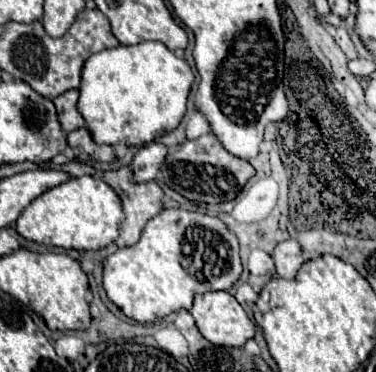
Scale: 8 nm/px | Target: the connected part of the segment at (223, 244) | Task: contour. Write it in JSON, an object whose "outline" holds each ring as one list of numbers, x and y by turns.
{"outline":[[163,209,147,223,139,243,117,249,105,259,103,289,129,319,153,323,173,311,189,309,195,293,227,291,239,275,239,243,221,219,199,211]]}

